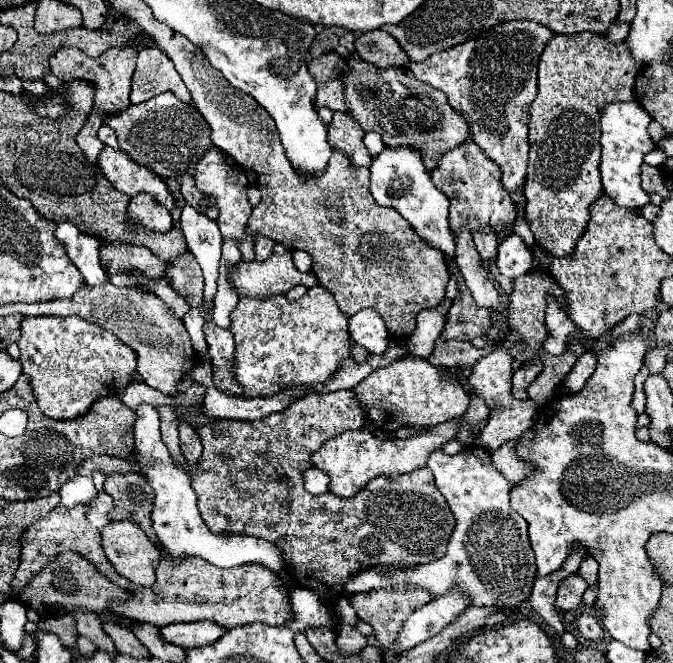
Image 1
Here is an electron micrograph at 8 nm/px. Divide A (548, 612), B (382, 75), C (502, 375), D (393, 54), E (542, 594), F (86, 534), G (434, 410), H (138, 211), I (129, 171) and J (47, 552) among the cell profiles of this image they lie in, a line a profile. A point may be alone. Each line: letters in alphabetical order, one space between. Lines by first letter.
A E
B
C
D
F J
G
H
I

